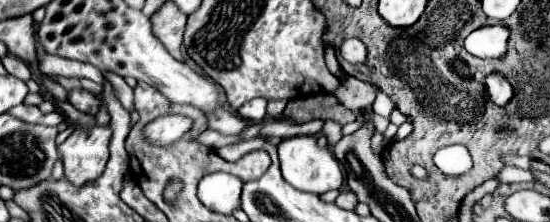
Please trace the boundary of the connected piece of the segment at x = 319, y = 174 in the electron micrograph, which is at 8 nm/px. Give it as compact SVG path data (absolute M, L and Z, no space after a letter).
M290 137L284 139L278 145L278 157L280 157L280 169L284 179L300 189L300 191L310 191L316 195L322 195L332 189L340 189L344 183L344 171L340 161L334 157L330 149L320 149L316 137Z

